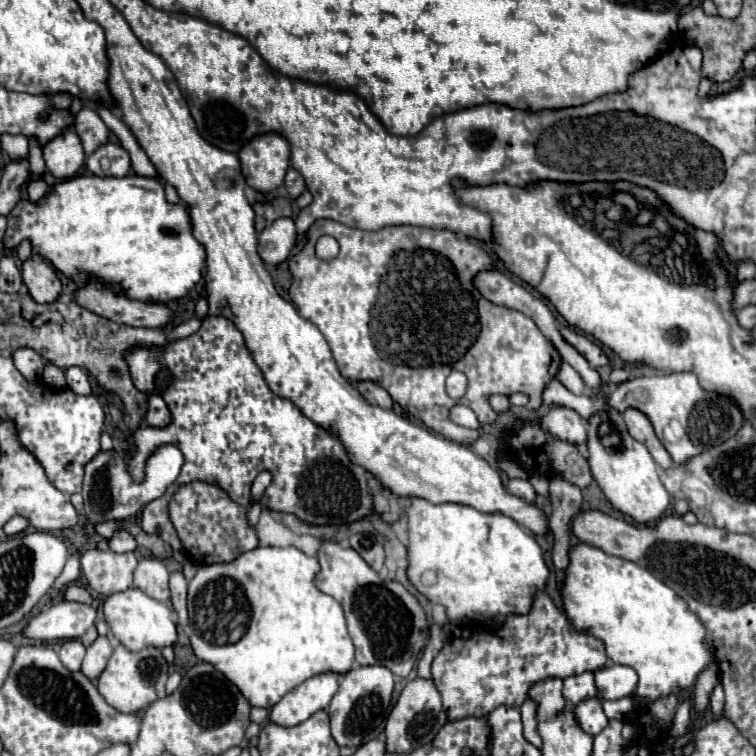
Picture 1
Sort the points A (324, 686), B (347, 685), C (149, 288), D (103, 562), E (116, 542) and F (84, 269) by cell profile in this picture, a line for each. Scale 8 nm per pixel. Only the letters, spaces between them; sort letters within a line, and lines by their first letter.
A
B
C F
D
E

